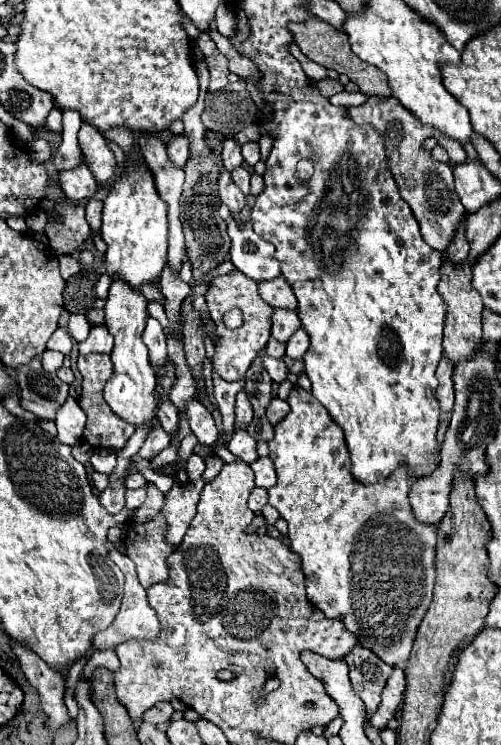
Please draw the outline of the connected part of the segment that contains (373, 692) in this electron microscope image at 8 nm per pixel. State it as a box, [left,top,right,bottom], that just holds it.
[345,645,393,715]

